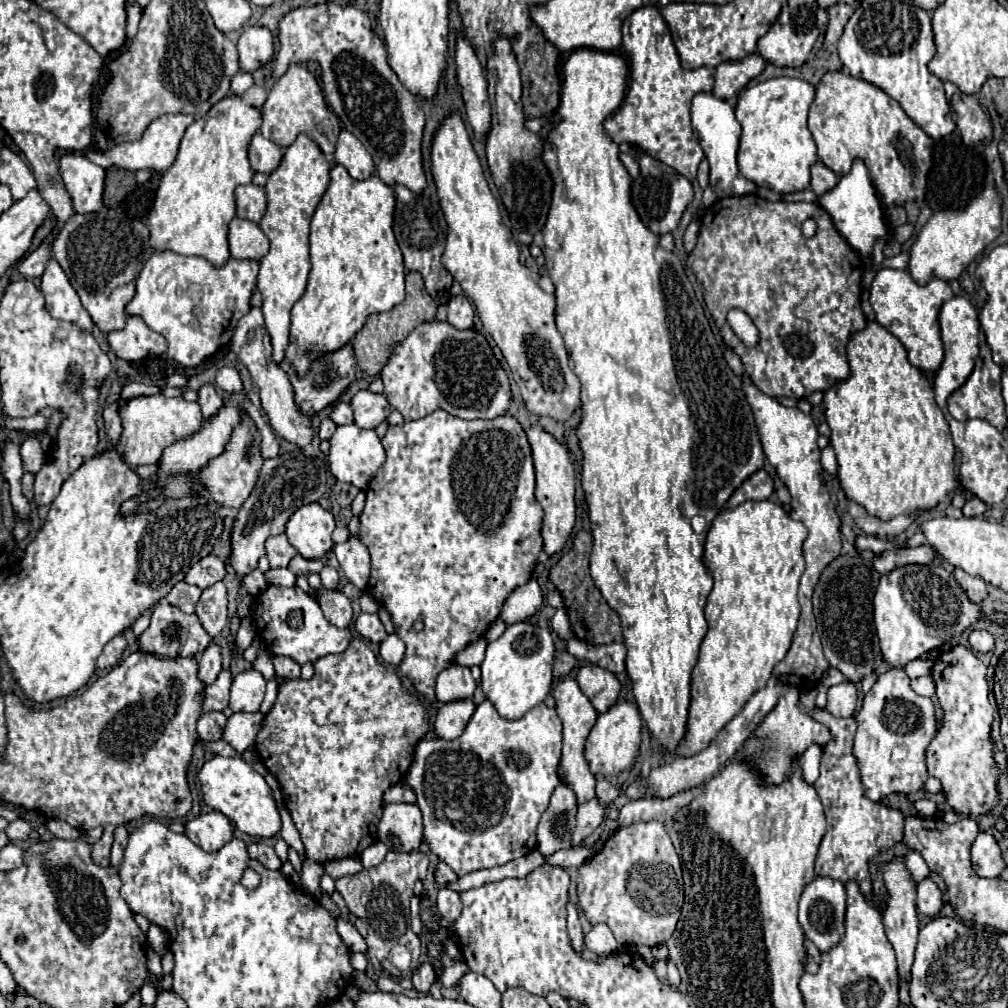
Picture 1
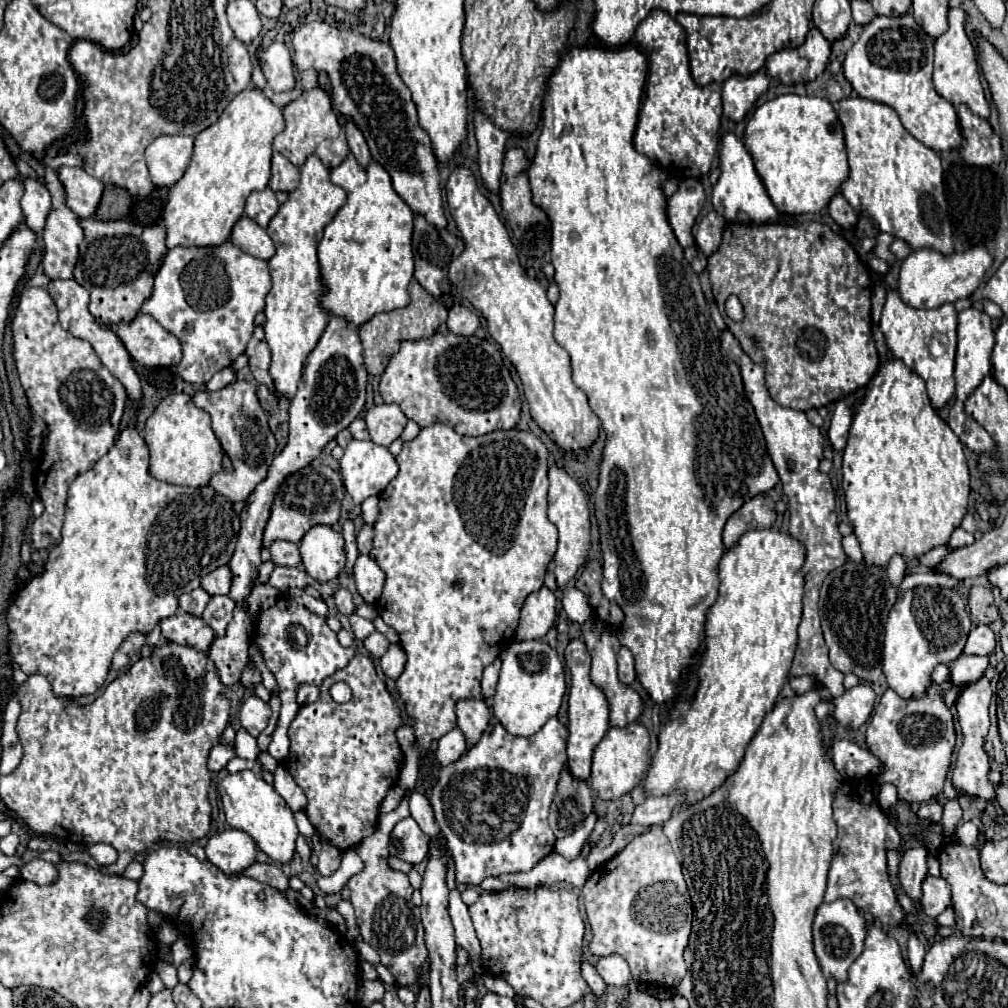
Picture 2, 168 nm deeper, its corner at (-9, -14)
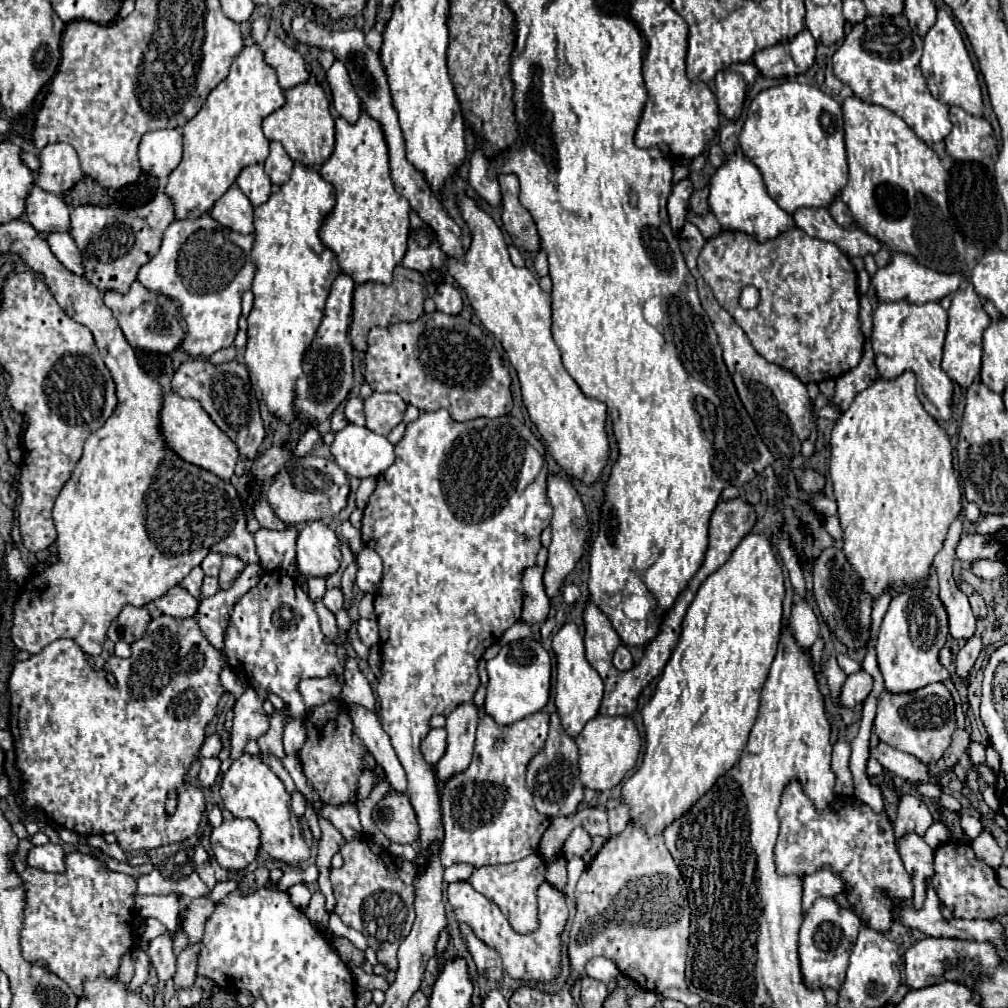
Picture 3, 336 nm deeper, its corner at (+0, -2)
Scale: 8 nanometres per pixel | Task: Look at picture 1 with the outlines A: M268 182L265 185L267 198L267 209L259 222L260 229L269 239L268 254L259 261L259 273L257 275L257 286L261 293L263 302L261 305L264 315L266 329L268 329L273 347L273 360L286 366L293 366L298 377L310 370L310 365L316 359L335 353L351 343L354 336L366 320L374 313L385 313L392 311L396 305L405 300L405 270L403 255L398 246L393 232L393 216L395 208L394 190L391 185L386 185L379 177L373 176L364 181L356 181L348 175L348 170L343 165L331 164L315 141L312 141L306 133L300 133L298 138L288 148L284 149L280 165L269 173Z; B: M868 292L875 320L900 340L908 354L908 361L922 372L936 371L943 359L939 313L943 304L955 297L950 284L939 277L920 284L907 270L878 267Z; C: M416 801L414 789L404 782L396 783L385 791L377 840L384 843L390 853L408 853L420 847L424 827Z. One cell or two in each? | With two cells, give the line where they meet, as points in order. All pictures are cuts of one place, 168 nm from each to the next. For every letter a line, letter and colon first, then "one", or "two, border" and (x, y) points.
A: two, border (333, 164), (327, 186), (309, 223), (310, 268), (303, 294), (290, 309), (284, 364)
B: one
C: two, border (383, 804), (390, 802), (414, 804)

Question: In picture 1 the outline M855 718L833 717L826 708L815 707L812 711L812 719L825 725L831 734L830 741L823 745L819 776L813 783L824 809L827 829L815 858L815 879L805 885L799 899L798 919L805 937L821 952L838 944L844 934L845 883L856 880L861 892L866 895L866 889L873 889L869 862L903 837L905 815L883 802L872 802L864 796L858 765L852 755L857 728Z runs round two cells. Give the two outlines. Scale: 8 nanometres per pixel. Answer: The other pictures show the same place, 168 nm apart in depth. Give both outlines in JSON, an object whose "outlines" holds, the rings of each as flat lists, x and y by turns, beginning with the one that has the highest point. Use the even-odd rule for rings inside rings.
{"outlines":[[[815,707,812,711,812,719,821,725,825,725,831,734,830,741,823,745,819,776,813,783,816,794,820,797,827,823,826,833,820,842,820,846,818,846,815,858,815,876,832,877,843,881,844,884,856,880,861,892,866,895,866,889,873,889,869,862,875,855,902,840,905,815,897,809,887,807,883,802,872,802,864,796,858,765,854,755,852,755,853,739,857,728,855,718,856,716,847,717,847,719,833,717,831,713,826,711,826,708]],[[815,876,805,885,799,899,798,919,804,935,819,951,828,951,839,943,844,934,847,893,843,881,832,877]]]}

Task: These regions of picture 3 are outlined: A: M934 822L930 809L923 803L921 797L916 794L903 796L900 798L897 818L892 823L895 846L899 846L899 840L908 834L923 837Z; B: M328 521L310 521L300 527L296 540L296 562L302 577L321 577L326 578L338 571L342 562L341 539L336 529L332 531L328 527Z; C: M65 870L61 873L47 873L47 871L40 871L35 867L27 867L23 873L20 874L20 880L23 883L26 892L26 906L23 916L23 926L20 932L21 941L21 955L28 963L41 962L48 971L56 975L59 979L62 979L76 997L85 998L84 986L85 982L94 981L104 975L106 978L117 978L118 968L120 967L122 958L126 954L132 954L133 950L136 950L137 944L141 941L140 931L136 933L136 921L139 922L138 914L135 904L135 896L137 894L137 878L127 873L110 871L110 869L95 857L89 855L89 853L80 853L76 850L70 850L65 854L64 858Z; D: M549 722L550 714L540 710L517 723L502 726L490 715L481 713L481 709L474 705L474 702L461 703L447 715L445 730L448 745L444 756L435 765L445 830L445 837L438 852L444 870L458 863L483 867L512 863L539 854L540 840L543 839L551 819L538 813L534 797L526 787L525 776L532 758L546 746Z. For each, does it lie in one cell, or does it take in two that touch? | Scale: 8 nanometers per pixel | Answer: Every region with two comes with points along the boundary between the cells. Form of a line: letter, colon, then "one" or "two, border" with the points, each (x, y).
A: one
B: one
C: one
D: two, border (480, 712), (474, 733), (471, 760), (463, 770), (452, 774), (440, 785)

